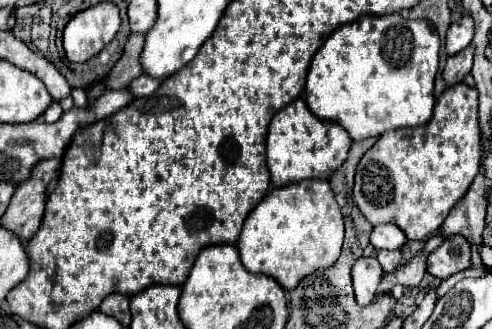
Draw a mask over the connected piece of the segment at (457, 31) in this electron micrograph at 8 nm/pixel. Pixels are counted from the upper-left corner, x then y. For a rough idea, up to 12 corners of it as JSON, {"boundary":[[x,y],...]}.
{"boundary":[[463,16],[447,30],[445,48],[455,56],[473,38],[473,20]]}

